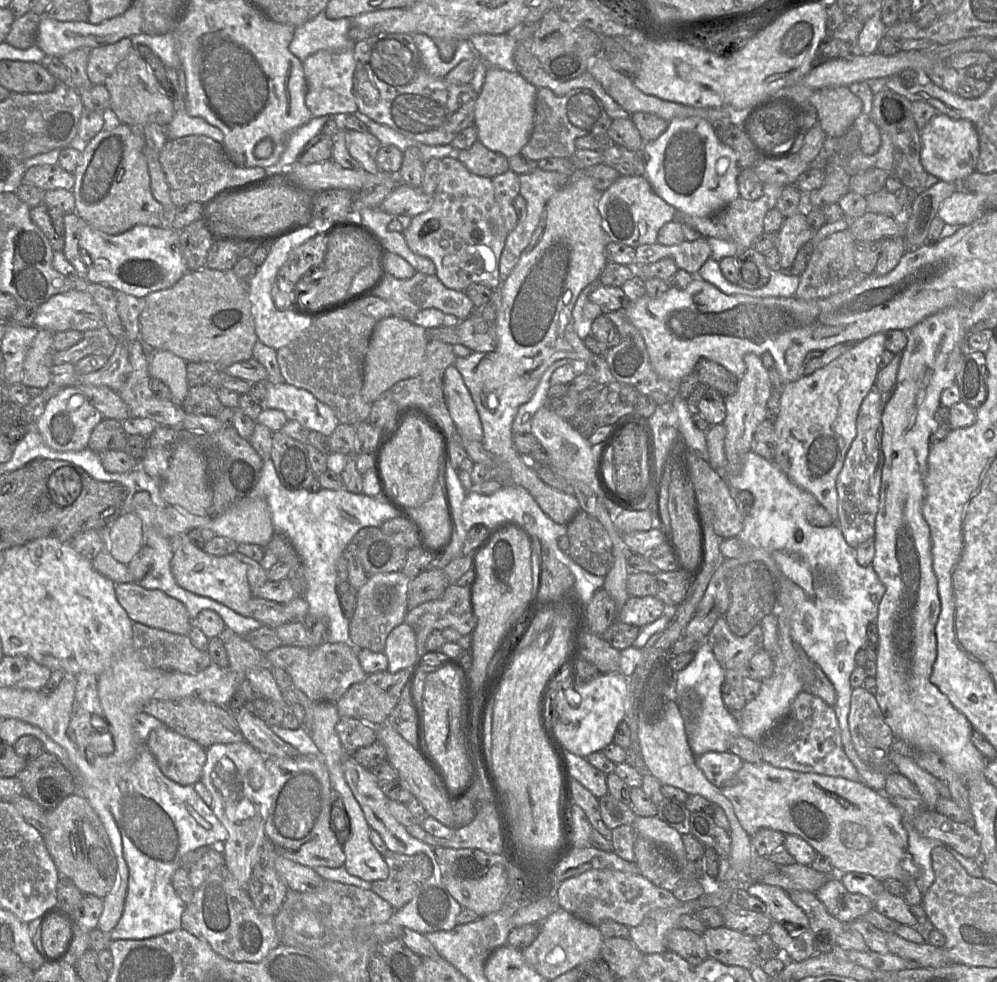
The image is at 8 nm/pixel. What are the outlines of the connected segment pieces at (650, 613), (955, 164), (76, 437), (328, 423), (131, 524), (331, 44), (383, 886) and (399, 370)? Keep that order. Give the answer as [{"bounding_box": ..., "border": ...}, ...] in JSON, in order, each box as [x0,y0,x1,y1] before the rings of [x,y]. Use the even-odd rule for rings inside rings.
[{"bounding_box":[618,596,666,628],"border":[[[632,596],[620,609],[618,620],[642,628],[666,613],[665,604],[656,596]]]},{"bounding_box":[920,114,979,183],"border":[[[937,114],[920,130],[922,143],[921,164],[939,180],[959,183],[976,171],[979,158],[979,138],[974,125],[966,119],[953,119],[946,114]]]},{"bounding_box":[37,386,102,451],"border":[[[66,386],[47,402],[37,420],[37,426],[44,443],[51,449],[81,451],[88,447],[91,432],[102,418],[102,414],[90,404],[80,386]]]},{"bounding_box":[260,380,340,436],"border":[[[266,380],[266,397],[260,401],[263,409],[278,409],[288,420],[296,420],[311,431],[330,436],[340,424],[333,410],[309,391],[288,383],[272,384]]]},{"bounding_box":[108,513,143,565],"border":[[[122,513],[108,527],[108,550],[122,564],[127,565],[143,544],[142,521],[135,513]]]},{"bounding_box":[289,11,356,62],"border":[[[323,11],[312,20],[295,27],[289,44],[290,52],[303,62],[319,50],[354,51],[356,43],[348,36],[351,27],[352,18],[330,20]]]},{"bounding_box":[372,850,431,910],"border":[[[387,850],[383,858],[389,874],[385,880],[372,882],[372,891],[386,900],[394,910],[404,907],[416,890],[431,877],[431,860],[422,853],[408,856]]]},{"bounding_box":[362,315,429,404],"border":[[[395,315],[377,321],[364,362],[362,398],[372,404],[399,381],[415,377],[423,370],[429,340],[426,329]]]}]

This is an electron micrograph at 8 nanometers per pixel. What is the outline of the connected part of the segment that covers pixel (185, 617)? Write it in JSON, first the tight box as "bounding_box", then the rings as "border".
{"bounding_box":[115,582,194,635],"border":[[[131,582],[116,584],[115,594],[132,622],[180,635],[188,635],[194,625],[183,603],[161,590],[145,589],[137,582]]]}

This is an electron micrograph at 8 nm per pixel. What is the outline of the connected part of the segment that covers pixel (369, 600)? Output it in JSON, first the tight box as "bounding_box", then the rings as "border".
{"bounding_box":[349,571,411,652],"border":[[[401,571],[379,573],[368,577],[367,582],[357,590],[357,607],[349,620],[352,646],[356,649],[384,652],[390,632],[405,621],[410,581],[411,579]]]}

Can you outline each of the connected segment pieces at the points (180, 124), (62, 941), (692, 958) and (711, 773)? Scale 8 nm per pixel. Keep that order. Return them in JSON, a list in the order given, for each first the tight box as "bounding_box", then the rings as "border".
[{"bounding_box":[166,103,224,143],"border":[[[176,103],[174,117],[166,126],[166,135],[168,140],[189,135],[207,136],[219,143],[224,140],[224,134],[219,128],[200,117],[190,116],[185,107],[177,107]]]},{"bounding_box":[41,914,70,960],"border":[[[52,914],[42,921],[41,940],[46,960],[56,960],[70,936],[70,925],[63,917]]]},{"bounding_box":[666,927,709,966],"border":[[[680,927],[667,934],[666,949],[694,966],[700,965],[709,957],[701,935]]]},{"bounding_box":[696,751,743,789],"border":[[[710,751],[696,757],[696,764],[709,782],[722,789],[733,785],[733,780],[741,769],[743,761],[730,751]]]}]

